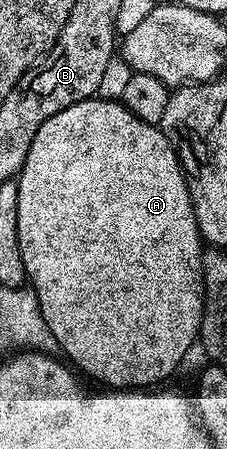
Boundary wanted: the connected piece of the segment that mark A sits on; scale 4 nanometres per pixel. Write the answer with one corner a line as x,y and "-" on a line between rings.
89,99
58,111
58,115
50,115
50,119
38,127
38,135
34,135
34,143
30,143
30,155
26,155
26,163
18,178
18,251
22,251
27,284
36,293
42,319
46,319
46,327
50,327
59,352
64,352
63,356
85,378
93,377
104,384
101,386
116,391
140,391
145,387
159,386
156,385
159,381
166,380
183,363
192,344
197,344
203,319
204,253
200,245
202,238
196,226
192,197
188,194
188,178
176,155
176,148
159,125
138,119
138,115
131,113
120,101

